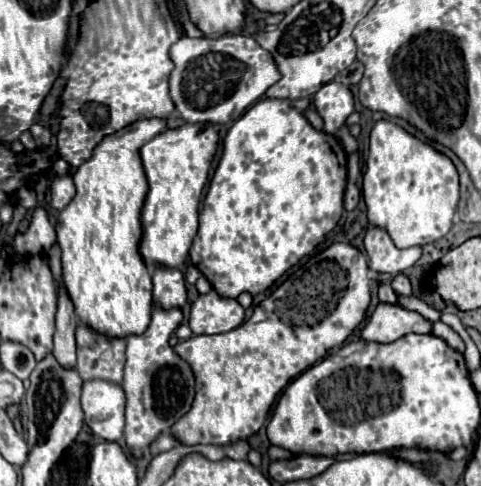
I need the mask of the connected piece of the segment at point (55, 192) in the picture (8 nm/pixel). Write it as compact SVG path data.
M64 175L64 177L54 177L52 179L52 185L50 185L50 193L52 193L52 207L54 209L64 209L70 201L72 201L72 197L74 197L74 193L76 193L76 187L74 187L74 183L72 183L72 179L68 179L70 175Z

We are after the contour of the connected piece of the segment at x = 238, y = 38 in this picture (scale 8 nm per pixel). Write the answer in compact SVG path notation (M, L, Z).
M184 35L178 43L172 45L170 57L176 65L170 73L170 97L174 101L176 113L186 123L208 121L220 125L236 121L266 93L270 85L282 77L272 55L264 51L252 37L244 35L230 35L220 39L192 39Z

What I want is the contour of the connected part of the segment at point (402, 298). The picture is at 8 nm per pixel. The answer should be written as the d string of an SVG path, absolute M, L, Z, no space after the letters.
M396 295L396 297L398 297L398 303L400 303L400 305L408 307L408 309L412 309L412 311L420 311L424 317L428 317L428 319L432 319L432 321L438 321L440 311L428 307L422 299L418 299L418 297L414 297L414 295L408 295L408 297L406 297L406 295Z

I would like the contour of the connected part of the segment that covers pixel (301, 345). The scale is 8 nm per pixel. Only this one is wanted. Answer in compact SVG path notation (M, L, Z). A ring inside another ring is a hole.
M332 243L322 253L326 259L334 259L348 273L348 287L336 307L328 305L326 311L316 311L316 307L312 307L316 323L296 327L286 325L276 317L274 301L286 287L281 283L254 307L250 319L246 319L240 327L218 335L192 335L174 347L176 355L180 355L192 367L196 379L196 397L190 411L170 427L170 433L182 445L226 445L258 433L270 413L272 403L276 401L276 395L296 375L322 359L332 347L340 347L360 325L370 305L366 257L348 243Z

